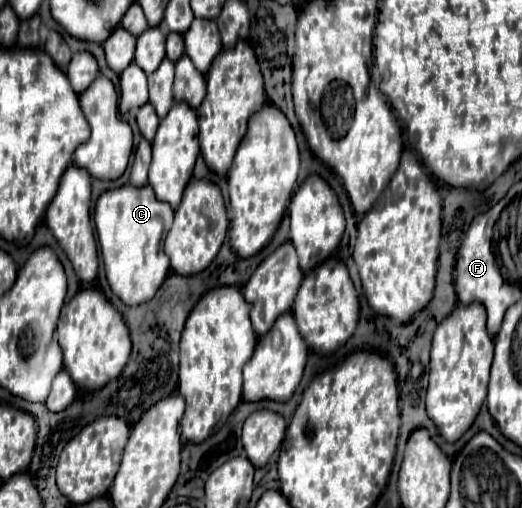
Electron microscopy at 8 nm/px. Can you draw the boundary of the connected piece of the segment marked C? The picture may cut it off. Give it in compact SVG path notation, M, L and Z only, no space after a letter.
M125 183L117 189L103 191L95 203L95 227L99 235L101 255L111 291L125 305L139 305L157 293L163 279L169 275L169 259L161 249L161 240L174 220L174 210L159 201L149 185L135 189Z

